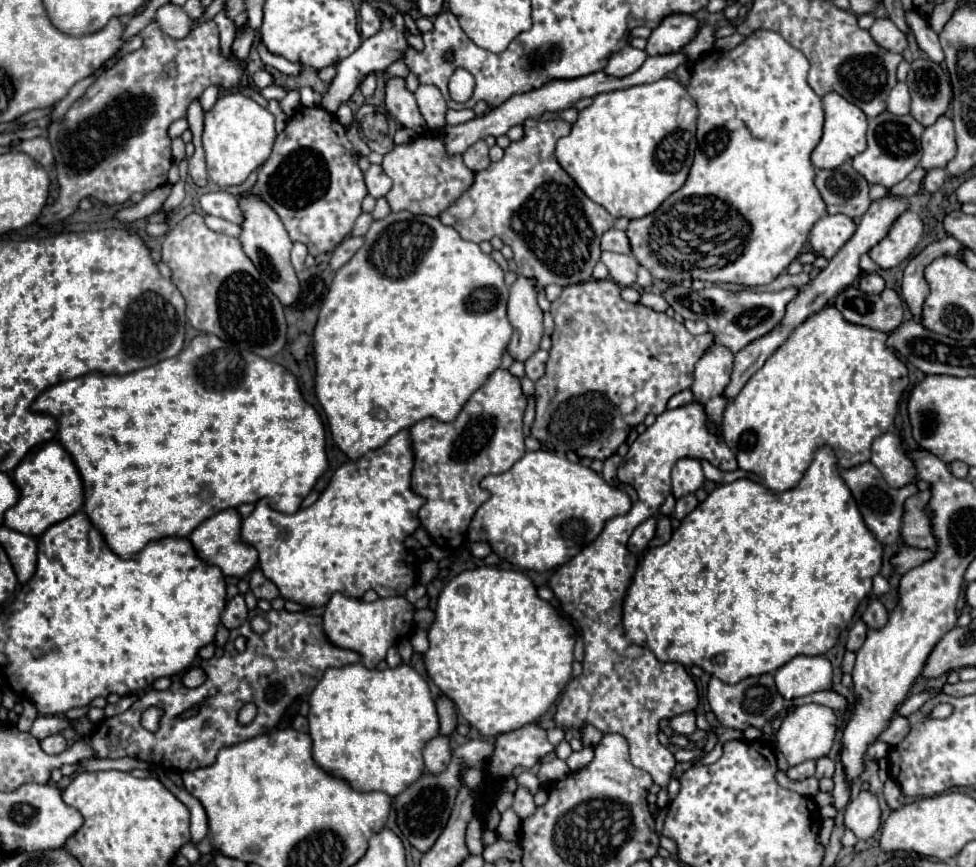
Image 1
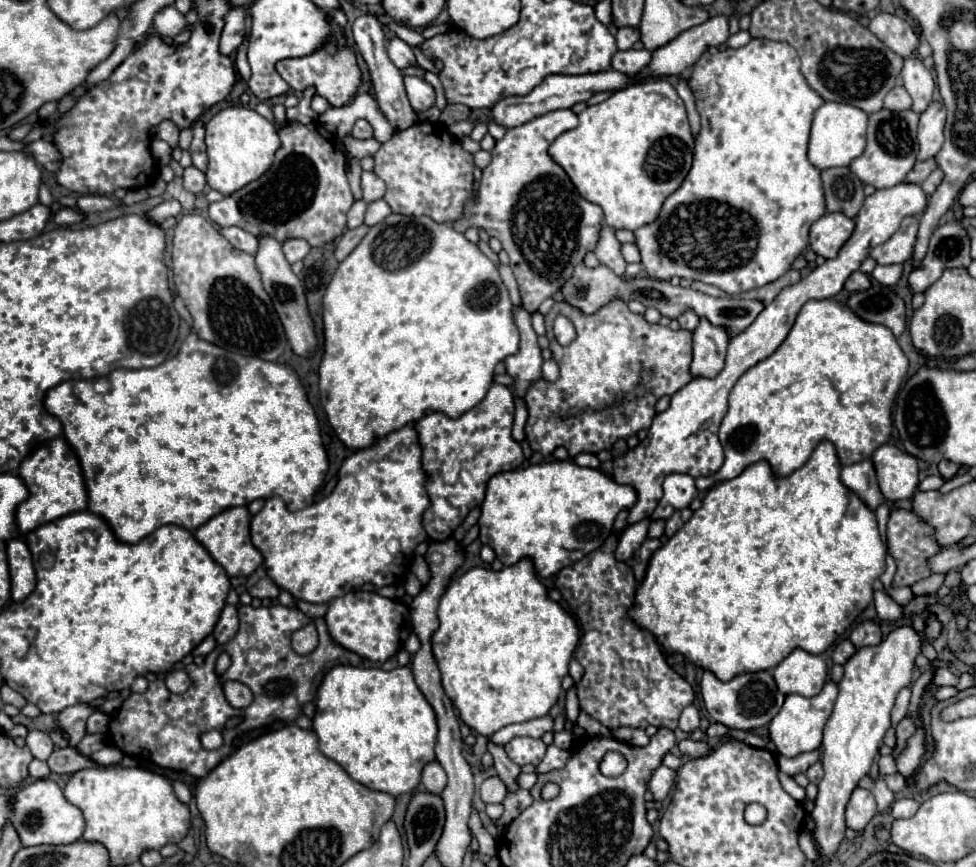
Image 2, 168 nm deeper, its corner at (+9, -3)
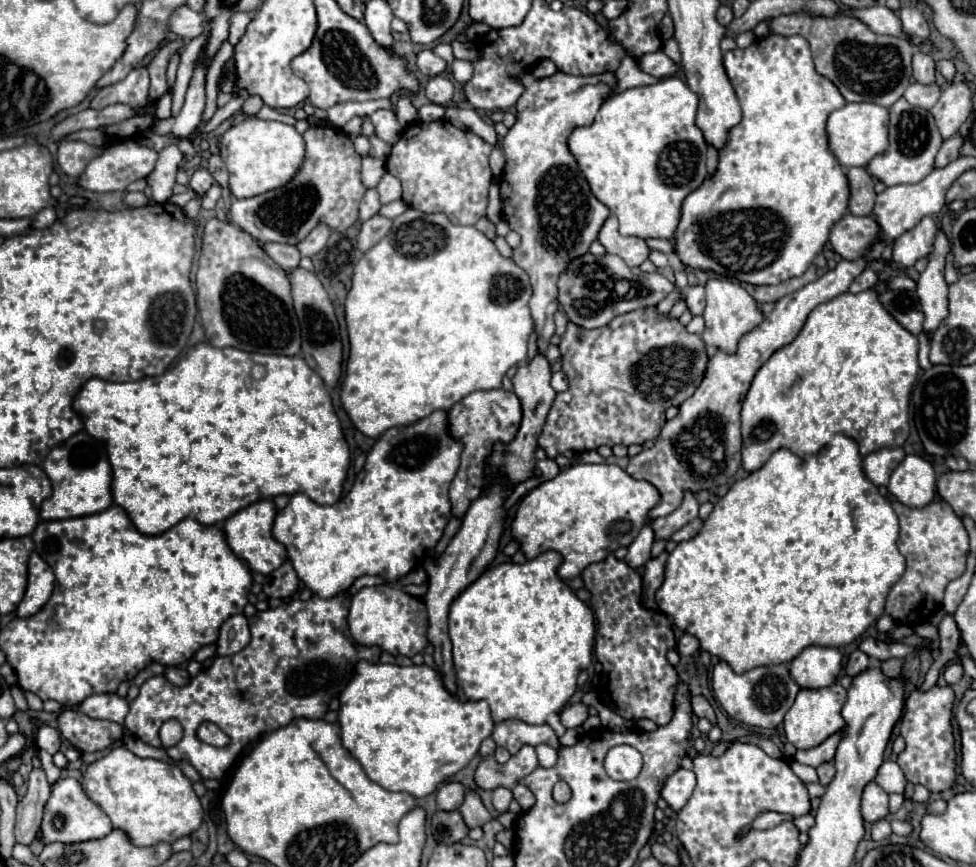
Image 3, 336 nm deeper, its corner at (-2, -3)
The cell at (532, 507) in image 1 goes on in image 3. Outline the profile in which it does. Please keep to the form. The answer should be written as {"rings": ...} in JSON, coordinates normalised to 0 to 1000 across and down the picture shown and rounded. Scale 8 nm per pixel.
{"rings":[[[584,535],[582,540],[576,540],[570,551],[559,554],[541,567],[529,588],[523,604],[523,616],[533,627],[533,634],[541,646],[561,634],[572,637],[576,641],[572,664],[580,669],[592,664],[602,651],[619,646],[635,630],[645,630],[650,618],[662,604],[664,588],[672,584],[674,577],[676,570],[666,556],[650,554],[633,535]]]}

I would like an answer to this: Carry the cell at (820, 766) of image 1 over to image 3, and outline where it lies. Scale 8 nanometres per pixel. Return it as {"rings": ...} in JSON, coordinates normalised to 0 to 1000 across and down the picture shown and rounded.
{"rings":[[[844,879],[844,881],[840,881],[836,888],[838,888],[838,895],[840,895],[840,904],[842,904],[842,907],[848,907],[850,900],[855,897],[855,893],[857,893],[855,879]]]}

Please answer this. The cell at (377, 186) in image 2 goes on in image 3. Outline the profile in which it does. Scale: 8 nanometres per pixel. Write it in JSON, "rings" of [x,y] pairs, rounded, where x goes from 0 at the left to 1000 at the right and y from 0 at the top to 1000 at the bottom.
{"rings":[[[395,198],[395,201],[389,205],[385,219],[387,219],[387,224],[389,224],[389,233],[391,233],[391,235],[398,235],[398,233],[402,233],[402,231],[408,231],[410,224],[412,224],[410,208],[404,205],[404,203],[400,203],[400,198]]]}

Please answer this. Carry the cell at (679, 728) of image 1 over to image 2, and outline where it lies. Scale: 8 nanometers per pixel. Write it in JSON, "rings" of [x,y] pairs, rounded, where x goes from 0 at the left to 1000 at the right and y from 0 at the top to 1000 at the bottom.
{"rings":[[[704,814],[700,821],[698,821],[698,830],[696,830],[696,840],[700,844],[710,844],[716,840],[716,821],[712,814]]]}

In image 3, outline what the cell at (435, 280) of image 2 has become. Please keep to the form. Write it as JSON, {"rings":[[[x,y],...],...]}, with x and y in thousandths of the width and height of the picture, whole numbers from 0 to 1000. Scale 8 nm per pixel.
{"rings":[[[418,240],[414,247],[402,254],[400,268],[381,284],[369,300],[363,304],[361,330],[355,339],[352,348],[352,364],[357,376],[357,392],[359,392],[359,411],[355,418],[352,438],[348,443],[348,461],[352,473],[357,475],[361,489],[377,505],[387,505],[391,498],[404,491],[418,491],[436,480],[445,473],[461,473],[469,461],[480,457],[482,452],[490,450],[508,450],[514,445],[514,436],[523,422],[531,422],[539,418],[539,399],[541,388],[545,383],[545,364],[541,355],[541,346],[545,341],[545,332],[541,318],[535,309],[531,309],[525,300],[512,295],[506,279],[500,277],[492,265],[486,261],[471,261],[463,258],[453,247],[434,247],[424,240]]]}

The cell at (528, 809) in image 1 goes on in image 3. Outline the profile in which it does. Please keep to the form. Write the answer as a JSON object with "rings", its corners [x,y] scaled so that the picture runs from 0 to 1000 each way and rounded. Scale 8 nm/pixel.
{"rings":[[[518,830],[506,837],[504,851],[508,847],[508,860],[518,863],[523,870],[529,870],[537,858],[551,860],[551,858],[561,858],[570,865],[574,865],[574,856],[570,854],[568,842],[561,835],[545,837],[535,830]]]}

